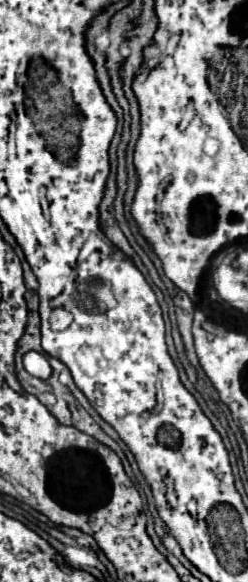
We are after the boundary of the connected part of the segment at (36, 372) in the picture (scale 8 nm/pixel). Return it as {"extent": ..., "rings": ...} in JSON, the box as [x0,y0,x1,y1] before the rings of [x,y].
{"extent":[23,351,51,379],"rings":[[[27,351],[23,355],[23,365],[25,365],[25,371],[31,373],[33,377],[39,377],[39,379],[47,379],[51,375],[51,365],[47,363],[47,359],[37,353],[37,351]]]}

